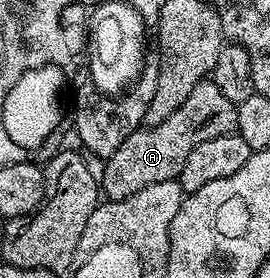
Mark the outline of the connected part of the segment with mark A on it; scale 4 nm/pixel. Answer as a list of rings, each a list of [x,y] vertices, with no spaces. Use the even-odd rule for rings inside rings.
[[[210,77],[202,80],[200,85],[196,85],[196,89],[192,89],[192,94],[184,100],[184,105],[180,105],[180,109],[176,109],[176,113],[171,113],[169,117],[164,117],[164,121],[143,125],[137,131],[132,132],[128,137],[128,141],[124,141],[124,145],[120,145],[120,149],[116,149],[116,153],[112,153],[112,157],[105,160],[106,167],[100,171],[100,191],[107,200],[111,199],[127,199],[132,197],[132,193],[136,193],[140,189],[144,189],[148,185],[156,185],[160,181],[168,181],[169,179],[177,179],[180,169],[184,169],[184,161],[190,154],[192,149],[196,149],[196,145],[201,145],[203,141],[210,140],[211,137],[224,137],[224,133],[232,133],[238,130],[238,108],[216,86]]]

